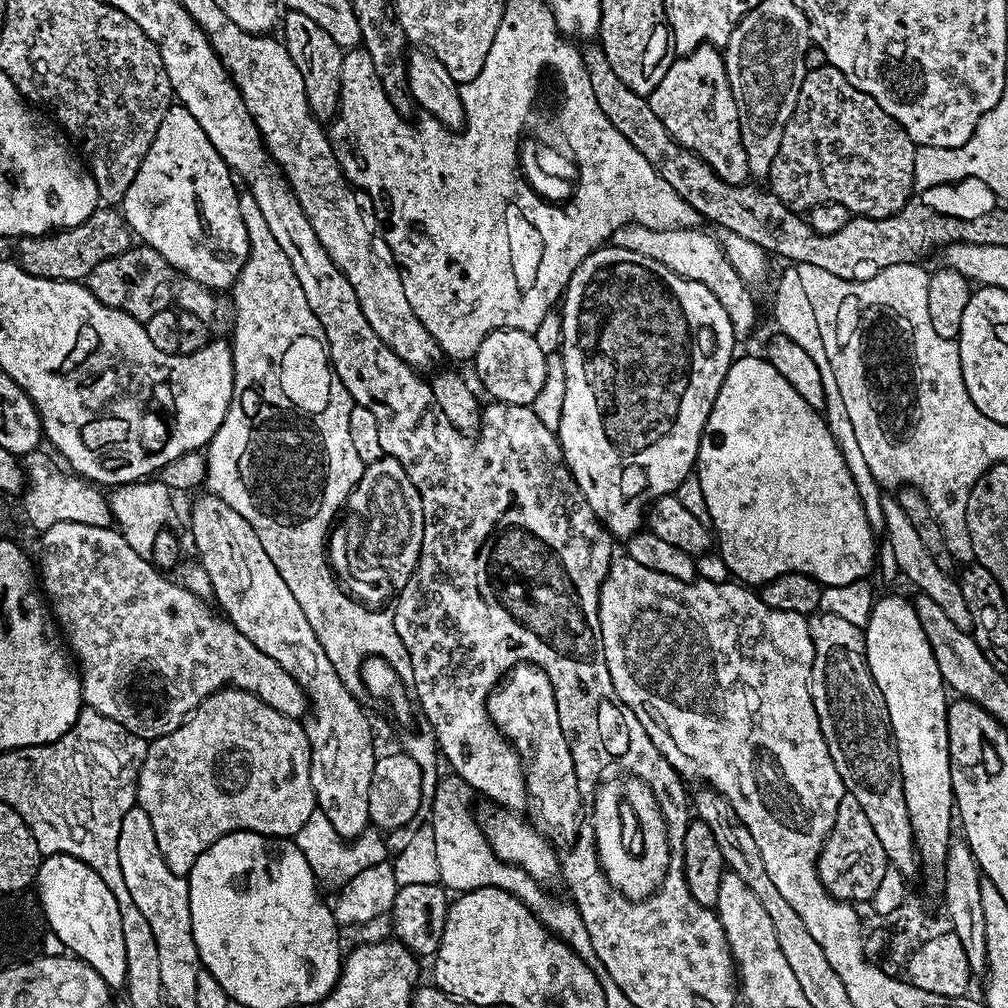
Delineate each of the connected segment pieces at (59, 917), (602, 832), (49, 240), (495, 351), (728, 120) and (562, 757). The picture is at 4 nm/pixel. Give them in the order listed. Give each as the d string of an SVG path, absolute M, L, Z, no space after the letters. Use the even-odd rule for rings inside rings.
M45 856L36 872L35 887L40 887L38 903L47 927L64 943L65 949L78 960L84 960L97 972L109 989L123 989L126 985L126 938L122 938L122 914L108 883L86 862L73 856Z
M626 776L624 780L606 780L598 786L601 787L594 796L590 820L590 826L594 829L600 868L615 891L633 902L644 902L655 893L667 876L671 856L668 842L670 830L648 784L633 776ZM620 812L632 813L638 824L640 854L634 854L622 838Z
M100 206L86 222L73 228L53 231L42 236L19 237L15 255L20 267L38 278L51 280L87 281L90 270L106 262L106 258L114 258L114 254L122 254L133 247L134 232L128 227L123 215L115 207Z
M499 328L482 338L482 346L478 346L474 357L475 364L476 376L493 401L531 406L541 399L540 391L548 380L550 360L542 354L533 333L517 328Z
M703 44L693 52L677 55L662 82L648 95L650 110L662 118L662 126L679 144L700 156L731 184L749 179L746 150L742 144L738 102L730 90L723 51L717 45Z
M518 664L511 672L508 673L506 679L493 691L488 701L488 717L492 719L493 724L504 737L508 739L508 743L512 745L514 751L520 756L520 764L524 767L524 781L528 787L528 798L529 801L534 805L540 812L544 812L544 816L548 820L572 820L576 816L576 811L580 808L580 800L582 800L582 794L578 790L578 778L574 774L574 758L570 754L568 749L568 743L564 737L564 731L560 725L560 719L558 718L558 706L556 705L556 699L554 698L554 690L552 689L552 683L548 675L542 671L541 668L536 667L535 664Z

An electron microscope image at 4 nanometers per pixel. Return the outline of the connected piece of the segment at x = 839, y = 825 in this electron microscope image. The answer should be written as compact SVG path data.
M845 795L838 806L838 814L834 818L834 826L824 840L816 869L820 875L822 886L836 900L857 902L871 901L874 890L882 886L882 874L890 867L886 850L882 850L882 842L874 834L870 821L862 806L858 806L858 798Z

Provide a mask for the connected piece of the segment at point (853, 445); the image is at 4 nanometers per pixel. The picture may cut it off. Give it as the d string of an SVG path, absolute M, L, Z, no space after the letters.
M789 270L780 280L780 298L772 308L772 316L776 319L779 335L790 338L810 354L814 366L818 366L818 374L822 374L822 390L824 391L824 407L822 415L834 442L838 442L838 450L842 450L842 458L850 470L850 478L854 478L854 486L858 490L858 498L862 502L862 510L866 510L866 522L875 525L878 520L878 485L876 479L870 474L870 466L866 466L866 458L862 458L862 449L858 446L854 435L853 425L846 414L845 403L839 394L837 379L830 366L830 358L827 350L822 344L822 337L819 334L817 319L814 318L813 307L802 287L802 278L798 278L795 270Z

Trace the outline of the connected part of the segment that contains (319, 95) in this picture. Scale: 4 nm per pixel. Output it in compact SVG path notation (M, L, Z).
M285 11L282 16L282 28L283 24L282 42L286 46L290 58L294 58L294 66L298 66L298 74L302 74L302 82L306 86L306 98L310 110L317 120L321 122L331 121L337 115L340 106L340 79L342 78L345 49L340 48L338 42L334 42L334 38L330 38L330 34L326 34L326 30L322 30L322 26L318 26L318 22L306 18L306 14Z

